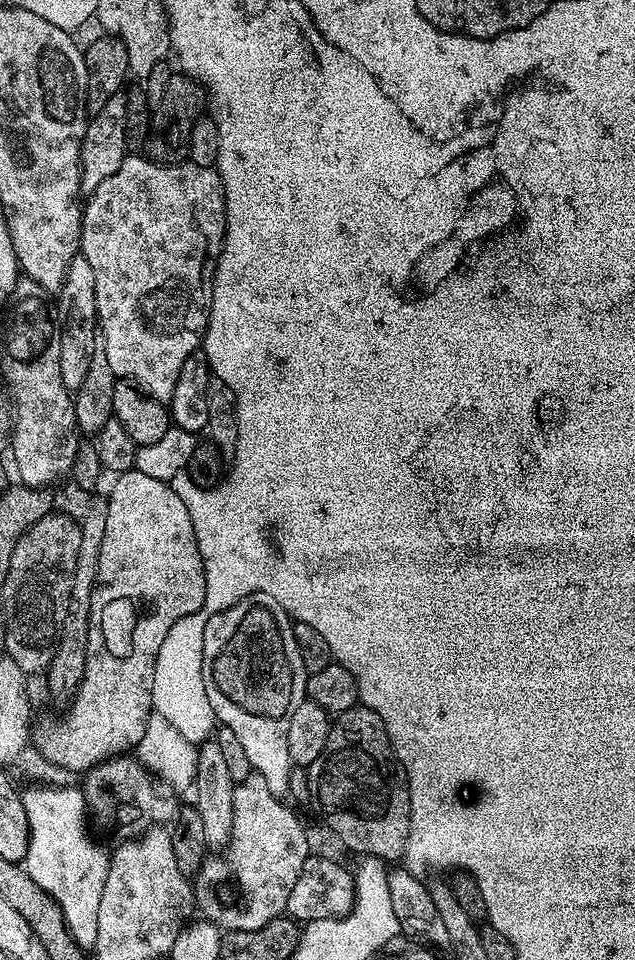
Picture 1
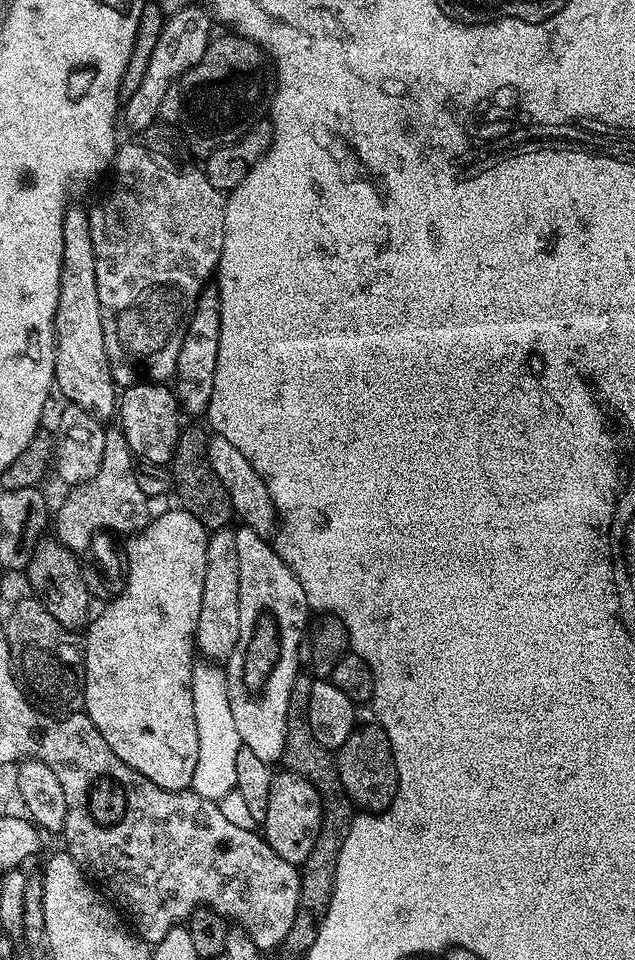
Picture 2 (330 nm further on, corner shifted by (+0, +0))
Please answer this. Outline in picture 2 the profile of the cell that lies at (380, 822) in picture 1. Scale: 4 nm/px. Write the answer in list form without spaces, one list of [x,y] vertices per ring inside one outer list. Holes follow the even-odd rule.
[[[361,723],[342,742],[340,748],[335,749],[336,769],[342,778],[342,786],[346,790],[348,799],[357,809],[368,814],[384,812],[396,796],[398,790],[398,770],[396,759],[390,746],[390,738],[380,729],[379,724]]]

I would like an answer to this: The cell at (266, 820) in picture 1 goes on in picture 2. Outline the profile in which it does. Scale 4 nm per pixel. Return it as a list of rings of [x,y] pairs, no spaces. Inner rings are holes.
[[[280,770],[273,775],[270,786],[270,803],[266,806],[266,818],[262,821],[264,841],[278,854],[278,858],[286,858],[286,862],[302,866],[306,858],[310,858],[310,850],[314,850],[314,842],[320,833],[322,822],[322,806],[318,790],[306,778],[297,772]]]

